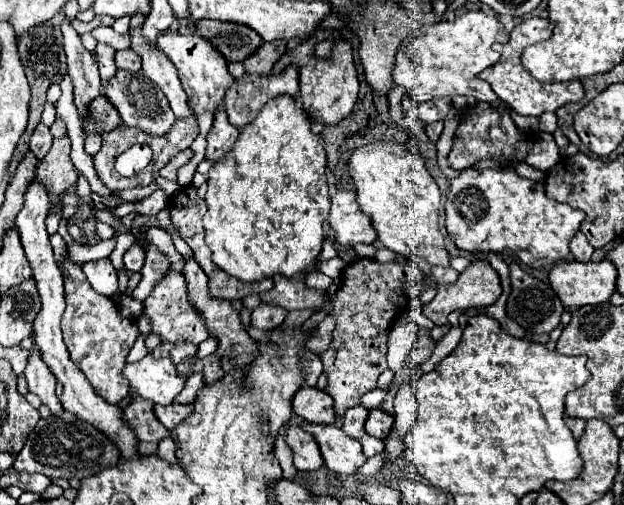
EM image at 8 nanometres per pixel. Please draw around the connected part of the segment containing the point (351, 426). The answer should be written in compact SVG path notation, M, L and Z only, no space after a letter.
M354 406L354 408L350 408L350 410L342 416L340 428L342 428L348 436L360 440L360 438L366 434L366 432L364 432L364 422L366 422L368 414L370 414L368 408L364 408L364 406Z

